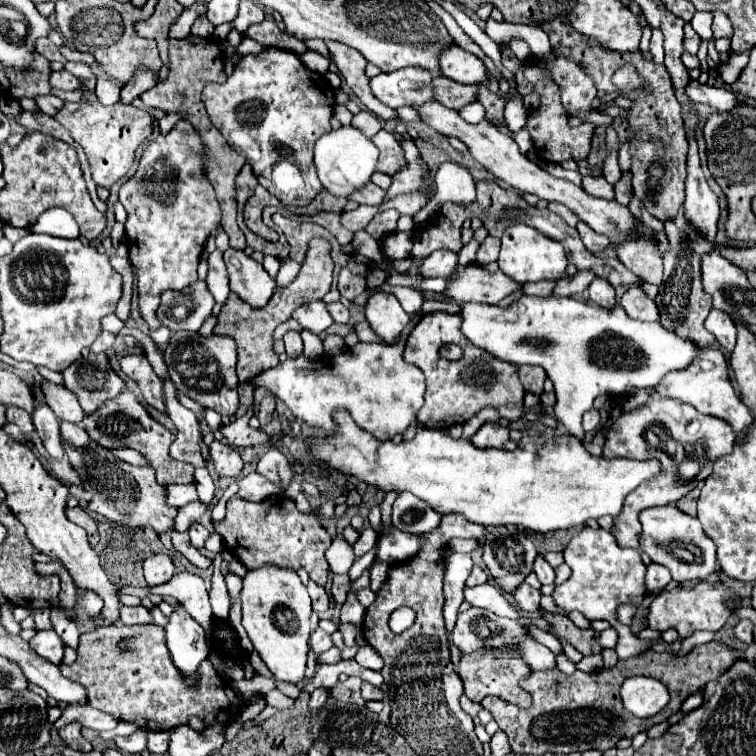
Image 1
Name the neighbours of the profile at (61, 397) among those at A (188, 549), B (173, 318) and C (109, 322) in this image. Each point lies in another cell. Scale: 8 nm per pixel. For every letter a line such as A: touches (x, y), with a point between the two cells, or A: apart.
A: apart
B: apart
C: apart

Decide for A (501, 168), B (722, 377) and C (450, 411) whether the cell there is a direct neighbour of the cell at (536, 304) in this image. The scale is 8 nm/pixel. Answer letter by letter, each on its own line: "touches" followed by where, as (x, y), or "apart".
A: apart
B: touches (678, 370)
C: touches (480, 346)

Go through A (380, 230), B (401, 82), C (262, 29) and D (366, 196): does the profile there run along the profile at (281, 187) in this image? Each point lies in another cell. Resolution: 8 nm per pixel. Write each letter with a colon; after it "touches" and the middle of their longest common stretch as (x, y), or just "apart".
A: apart
B: apart
C: touches (284, 49)
D: apart

